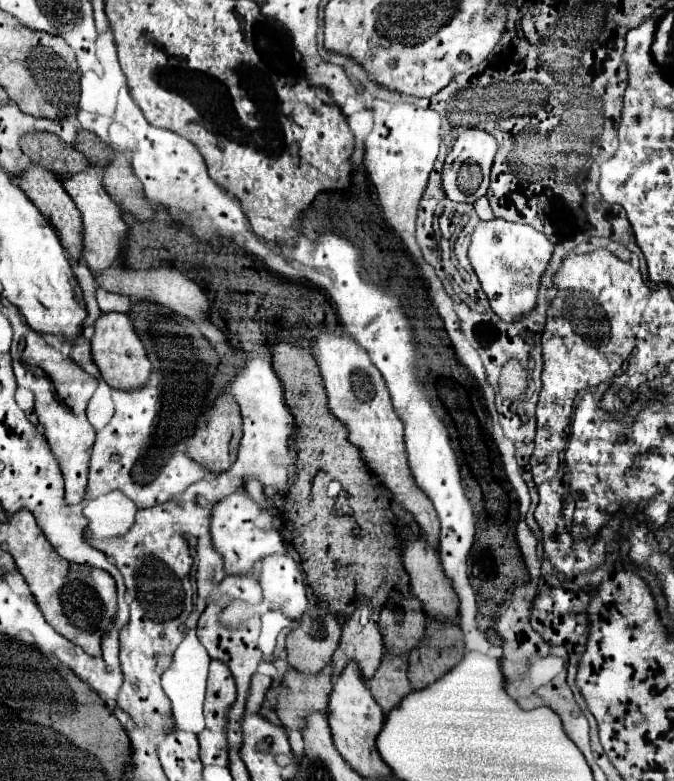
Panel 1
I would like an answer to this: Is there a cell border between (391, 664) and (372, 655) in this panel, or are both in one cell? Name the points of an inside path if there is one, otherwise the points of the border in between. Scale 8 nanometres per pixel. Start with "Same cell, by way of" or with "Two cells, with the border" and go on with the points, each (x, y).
Two cells, with the border (366, 680), (371, 679), (376, 674), (376, 671), (378, 670), (380, 663), (382, 662), (385, 652)

